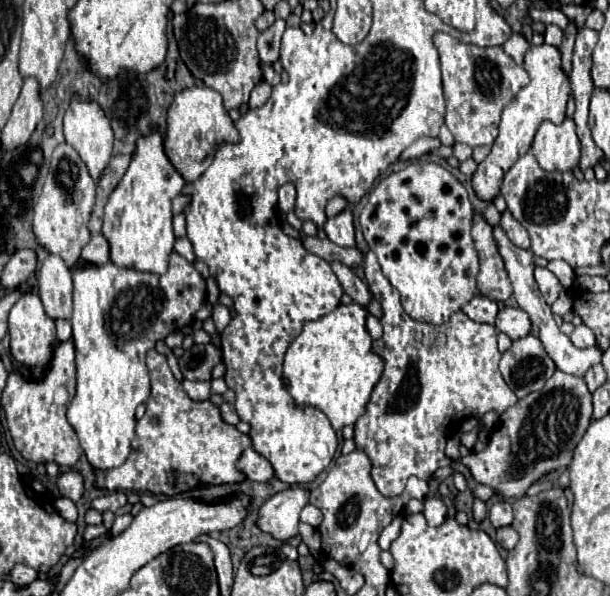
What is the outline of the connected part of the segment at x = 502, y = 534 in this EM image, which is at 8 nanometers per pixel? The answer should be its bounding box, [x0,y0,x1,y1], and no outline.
[497,527,519,551]

